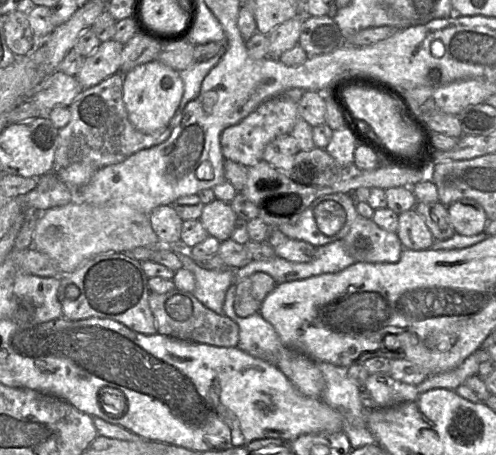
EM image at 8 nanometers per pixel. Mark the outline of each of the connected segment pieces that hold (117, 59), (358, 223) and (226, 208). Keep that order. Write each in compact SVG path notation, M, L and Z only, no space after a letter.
M111 39L101 42L92 54L85 57L76 76L83 89L93 87L119 72L123 47L123 44Z
M359 215L342 240L356 262L396 263L404 249L396 233L386 231L372 219Z
M214 199L204 205L199 220L209 236L223 242L230 238L237 219L230 203Z

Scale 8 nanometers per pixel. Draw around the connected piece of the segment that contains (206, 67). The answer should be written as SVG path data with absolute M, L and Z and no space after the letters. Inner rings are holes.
M219 52L214 57L200 63L194 63L191 67L179 72L184 84L184 93L179 107L168 124L171 132L181 122L183 110L187 103L198 97L204 78L218 64L222 57L223 52Z

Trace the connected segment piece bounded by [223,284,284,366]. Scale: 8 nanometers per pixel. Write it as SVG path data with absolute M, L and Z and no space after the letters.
M232 284L225 295L223 315L239 327L237 347L252 357L276 366L284 347L277 332L258 312L248 317L239 317L234 310L235 294L236 284Z

